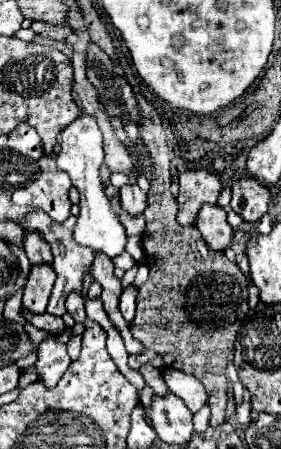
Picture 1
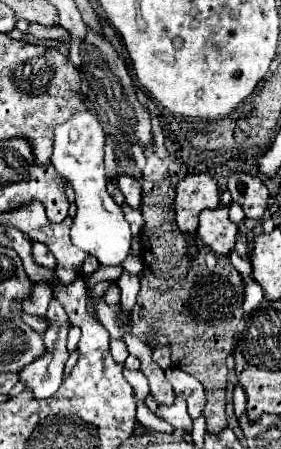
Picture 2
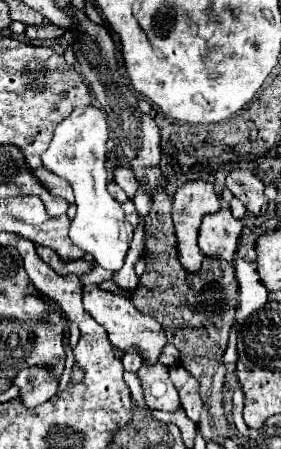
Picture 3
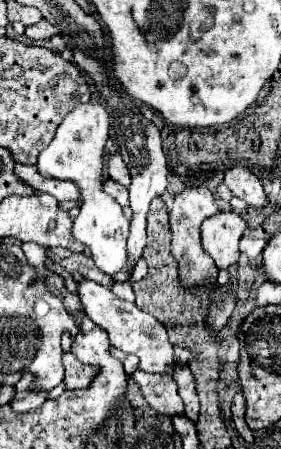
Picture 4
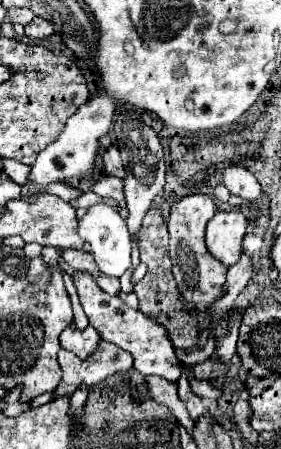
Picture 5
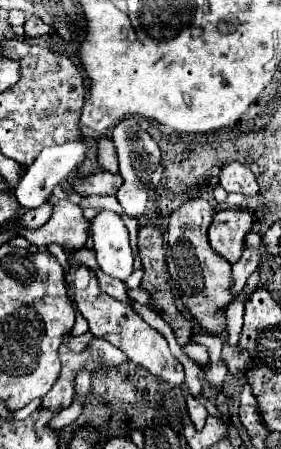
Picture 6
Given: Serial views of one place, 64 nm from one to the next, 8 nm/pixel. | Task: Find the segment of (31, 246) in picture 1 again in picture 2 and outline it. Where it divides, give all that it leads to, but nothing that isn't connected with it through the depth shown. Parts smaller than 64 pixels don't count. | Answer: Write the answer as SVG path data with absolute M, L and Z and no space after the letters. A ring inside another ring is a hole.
M34 242L34 256L36 256L36 264L52 270L56 268L56 258L52 256L52 252L48 252L48 248L44 248L44 244Z

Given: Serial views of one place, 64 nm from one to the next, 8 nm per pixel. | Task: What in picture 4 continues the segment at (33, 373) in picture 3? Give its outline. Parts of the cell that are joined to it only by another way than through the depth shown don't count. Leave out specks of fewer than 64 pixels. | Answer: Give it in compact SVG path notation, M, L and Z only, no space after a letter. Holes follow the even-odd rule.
M26 374L26 376L22 376L22 380L16 384L16 394L14 394L12 400L8 402L14 412L28 412L28 410L34 410L36 406L44 404L46 392L28 392L30 382L32 382L32 376Z

